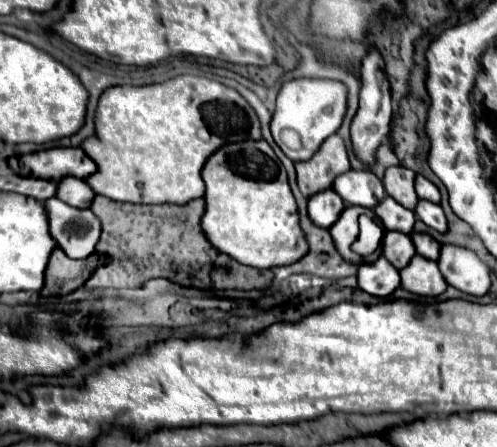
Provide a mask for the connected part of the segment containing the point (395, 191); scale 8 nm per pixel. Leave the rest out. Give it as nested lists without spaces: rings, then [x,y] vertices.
[[[398,165],[398,167],[386,169],[382,183],[390,197],[394,197],[406,209],[414,211],[414,205],[418,205],[418,195],[414,191],[414,179],[416,179],[416,173],[412,169]]]

